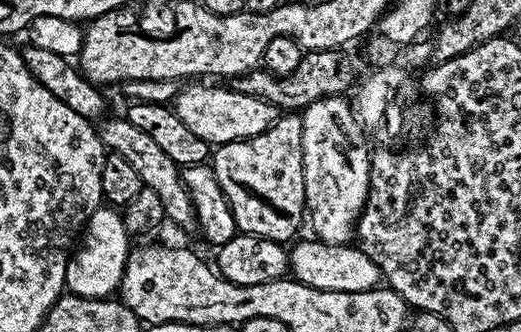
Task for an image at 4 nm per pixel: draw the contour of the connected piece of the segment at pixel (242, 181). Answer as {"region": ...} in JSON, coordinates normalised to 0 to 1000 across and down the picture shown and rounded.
{"region":[[[557,337],[536,352],[534,364],[499,398],[499,410],[484,410],[459,428],[434,428],[417,443],[407,464],[407,497],[415,542],[445,627],[451,684],[463,702],[543,735],[566,714],[562,705],[570,699],[578,669],[582,678],[583,648],[589,642],[580,491],[580,361],[570,340]]]}

